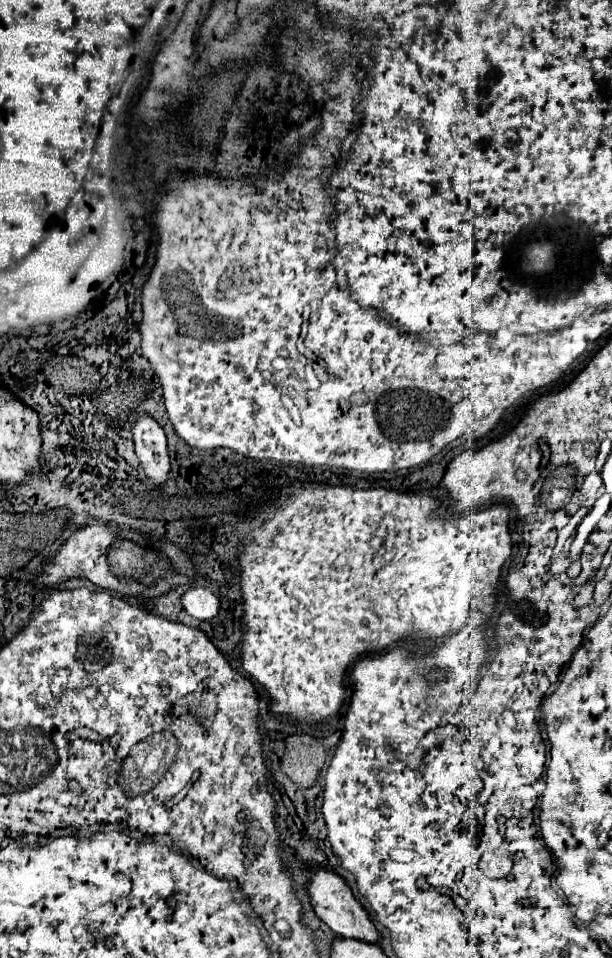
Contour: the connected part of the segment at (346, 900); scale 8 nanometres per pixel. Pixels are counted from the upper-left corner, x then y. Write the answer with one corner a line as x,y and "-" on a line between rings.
317,868
315,872
311,872
311,878
307,882
307,894
311,900
311,906
315,910
315,914
339,936
343,938
355,938
361,942
377,942
379,934
375,930
375,924
369,920
367,912
361,908
361,904
355,900
355,896
351,894
349,886
345,884
345,880
341,876
337,876
331,870
323,870

